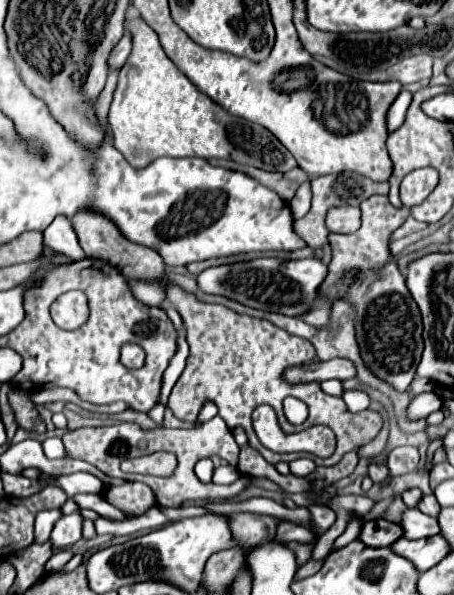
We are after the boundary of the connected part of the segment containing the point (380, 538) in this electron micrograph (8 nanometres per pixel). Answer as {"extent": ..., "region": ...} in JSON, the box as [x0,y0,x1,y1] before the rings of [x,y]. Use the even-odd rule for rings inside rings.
{"extent":[358,519,402,547],"region":[[[384,519],[364,521],[358,535],[358,539],[368,547],[390,547],[400,537],[402,537],[400,525],[384,521]]]}

